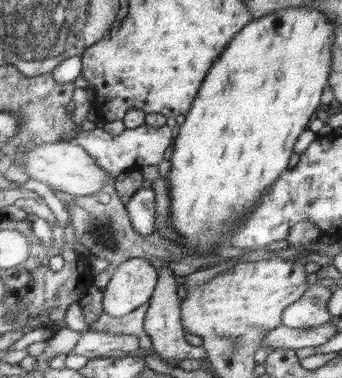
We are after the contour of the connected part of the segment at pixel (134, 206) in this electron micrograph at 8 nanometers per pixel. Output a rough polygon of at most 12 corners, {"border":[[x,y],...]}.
{"border":[[140,187],[124,205],[138,233],[156,232],[156,199]]}

